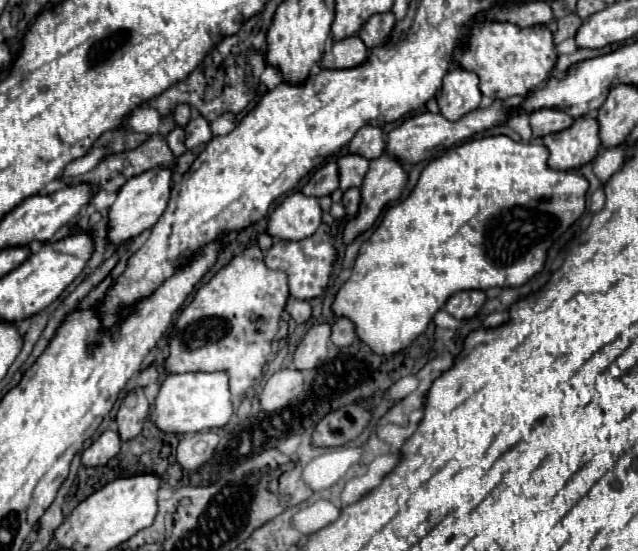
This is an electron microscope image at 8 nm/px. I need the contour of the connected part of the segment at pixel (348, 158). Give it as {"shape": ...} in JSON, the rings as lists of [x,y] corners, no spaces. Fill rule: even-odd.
{"shape":[[[346,154],[336,160],[338,164],[338,178],[340,178],[340,190],[348,190],[352,186],[360,186],[366,172],[368,172],[368,160],[358,154]]]}

